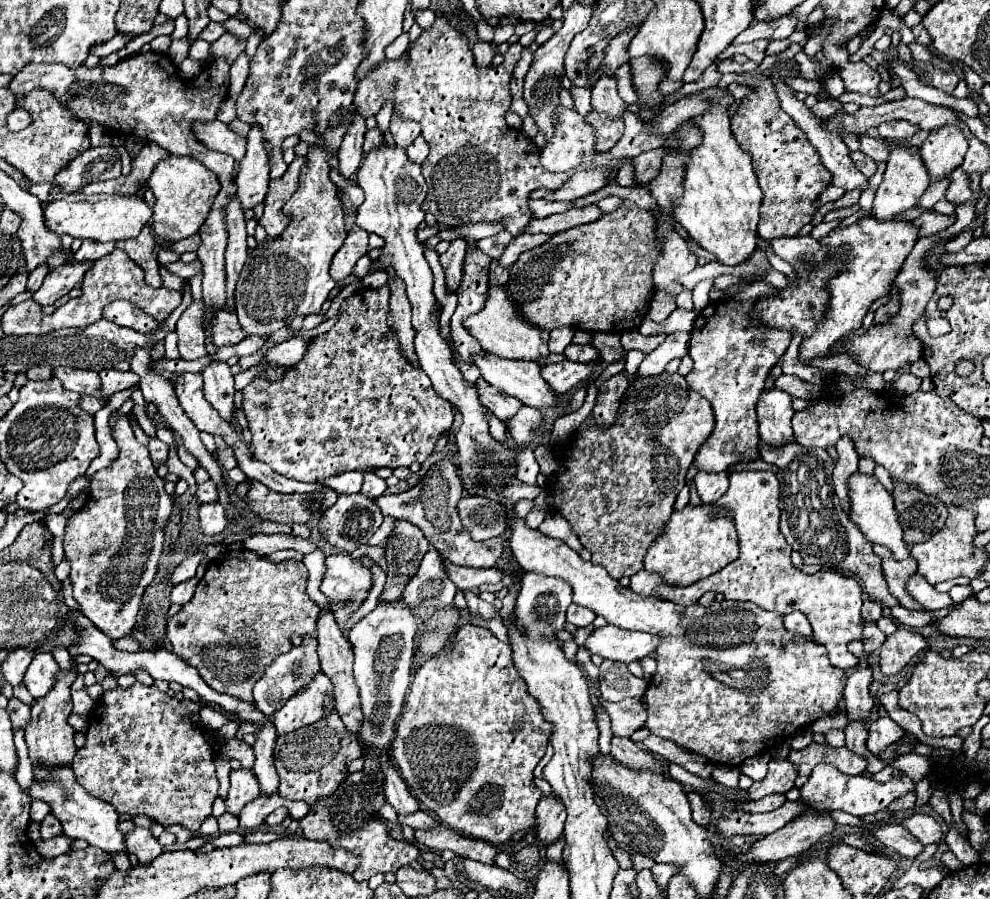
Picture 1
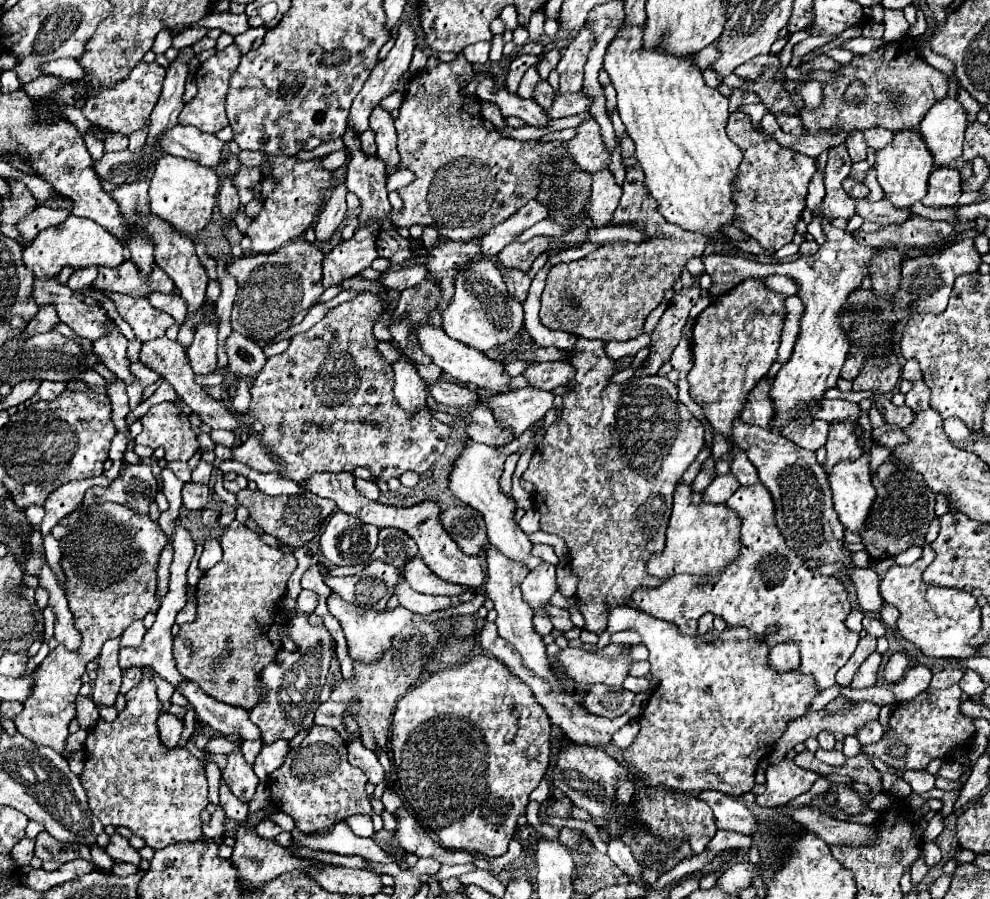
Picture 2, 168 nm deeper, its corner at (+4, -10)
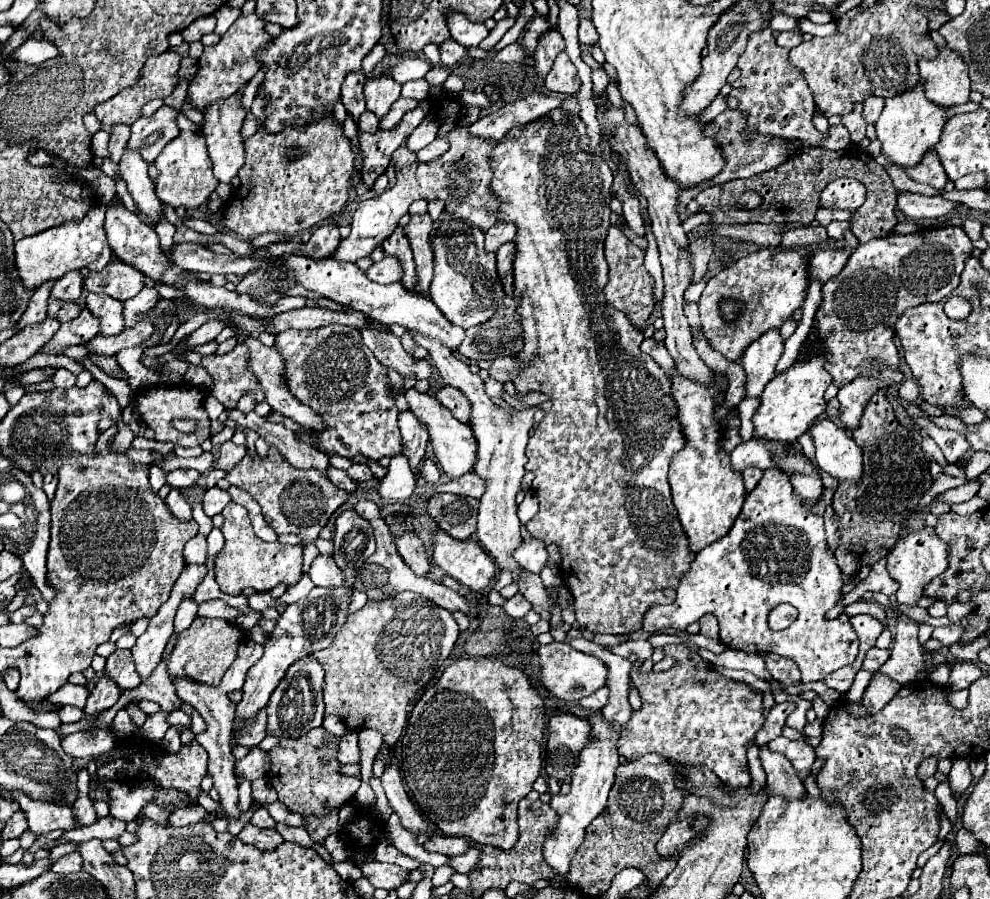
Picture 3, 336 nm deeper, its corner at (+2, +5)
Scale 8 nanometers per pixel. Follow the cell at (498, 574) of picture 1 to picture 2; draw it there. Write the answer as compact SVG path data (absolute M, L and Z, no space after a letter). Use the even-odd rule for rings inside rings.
M420 557L410 559L404 565L404 579L410 583L410 587L418 593L424 595L448 595L448 597L458 597L462 591L466 591L460 585L446 583L440 577L436 577Z

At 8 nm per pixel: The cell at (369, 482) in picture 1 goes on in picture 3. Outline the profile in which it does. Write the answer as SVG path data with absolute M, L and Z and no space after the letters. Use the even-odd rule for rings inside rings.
M354 464L350 470L348 470L348 476L354 478L356 482L366 482L366 480L372 480L374 474L370 472L370 468L366 464Z

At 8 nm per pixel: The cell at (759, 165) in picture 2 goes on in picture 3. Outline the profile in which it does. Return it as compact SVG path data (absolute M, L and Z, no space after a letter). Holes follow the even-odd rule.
M746 190L746 192L738 198L738 206L740 206L740 208L750 208L750 210L754 210L754 208L758 208L758 204L762 204L762 198L760 198L758 192L754 192L754 190Z

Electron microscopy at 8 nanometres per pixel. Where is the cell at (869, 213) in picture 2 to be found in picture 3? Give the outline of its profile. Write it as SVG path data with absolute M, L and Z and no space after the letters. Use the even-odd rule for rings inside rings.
M900 192L898 194L898 210L904 212L906 218L920 222L926 218L938 218L946 216L952 212L956 204L944 200L942 196L922 196L922 194L912 194L912 192Z

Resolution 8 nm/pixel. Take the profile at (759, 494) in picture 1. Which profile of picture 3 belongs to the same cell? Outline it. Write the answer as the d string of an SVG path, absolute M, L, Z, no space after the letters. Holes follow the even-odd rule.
M776 468L764 470L758 486L746 496L744 508L736 518L732 530L722 540L706 546L696 554L688 572L680 578L680 584L676 588L676 600L668 606L656 604L652 610L648 610L644 616L642 630L654 632L670 626L676 630L686 630L688 624L698 622L704 614L712 612L716 614L720 624L720 640L728 648L758 654L774 652L792 658L802 672L802 682L824 680L834 670L854 662L854 658L858 656L858 636L852 624L826 618L826 612L834 608L834 604L840 598L842 572L836 564L834 554L826 546L822 514L824 514L822 500L812 510L806 510L802 506L802 500L794 494L786 472L780 472ZM780 602L792 604L798 610L798 618L792 622L790 628L774 632L768 628L768 612Z

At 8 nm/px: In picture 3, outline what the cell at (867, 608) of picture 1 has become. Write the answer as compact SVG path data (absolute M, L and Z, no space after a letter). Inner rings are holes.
M864 600L864 602L854 602L850 606L846 606L846 614L848 616L856 616L856 614L868 614L868 616L874 616L878 620L886 620L886 612L884 608L878 604L878 602L872 602L872 600Z

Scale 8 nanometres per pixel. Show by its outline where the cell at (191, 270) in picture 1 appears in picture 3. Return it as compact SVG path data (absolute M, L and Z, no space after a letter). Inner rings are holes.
M112 258L112 262L102 272L90 272L88 268L82 270L84 274L84 288L96 294L108 294L116 300L126 300L136 296L144 288L144 272L138 272L132 264L124 260Z

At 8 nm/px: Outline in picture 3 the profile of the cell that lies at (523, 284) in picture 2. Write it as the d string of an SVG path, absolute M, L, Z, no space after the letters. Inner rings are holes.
M518 296L504 298L494 318L466 330L460 354L472 360L496 360L522 350L522 324L518 324Z

